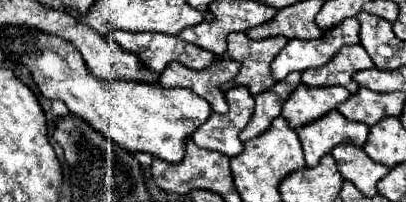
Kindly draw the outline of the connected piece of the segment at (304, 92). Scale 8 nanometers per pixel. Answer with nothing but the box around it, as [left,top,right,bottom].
[281,84,351,128]

